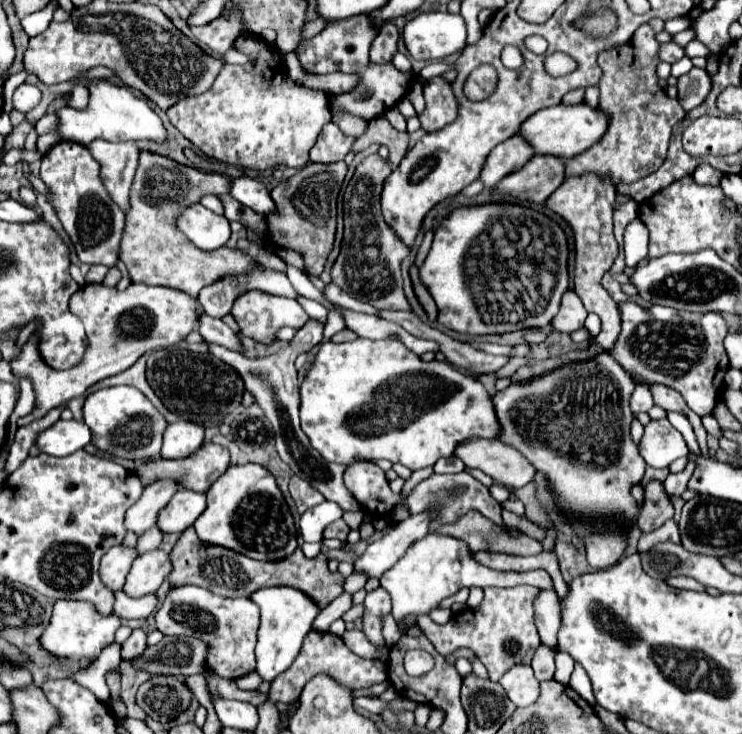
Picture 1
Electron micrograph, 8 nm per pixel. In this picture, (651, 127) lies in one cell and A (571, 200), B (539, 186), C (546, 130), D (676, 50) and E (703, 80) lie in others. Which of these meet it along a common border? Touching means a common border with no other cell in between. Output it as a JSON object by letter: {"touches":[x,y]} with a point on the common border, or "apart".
{"A":{"touches":[596,174]},"B":{"touches":[565,168]},"C":{"touches":[602,135]},"D":{"touches":[659,52]},"E":{"touches":[680,105]}}

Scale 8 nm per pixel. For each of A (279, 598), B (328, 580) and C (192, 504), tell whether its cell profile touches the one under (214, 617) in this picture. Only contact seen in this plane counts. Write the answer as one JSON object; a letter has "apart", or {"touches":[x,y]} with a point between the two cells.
{"A":{"touches":[258,629]},"B":{"touches":[211,591]},"C":"apart"}

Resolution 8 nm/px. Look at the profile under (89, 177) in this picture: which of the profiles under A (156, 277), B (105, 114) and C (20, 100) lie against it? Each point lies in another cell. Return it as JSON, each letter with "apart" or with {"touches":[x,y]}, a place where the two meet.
{"A":{"touches":[121,236]},"B":{"touches":[68,140]},"C":"apart"}

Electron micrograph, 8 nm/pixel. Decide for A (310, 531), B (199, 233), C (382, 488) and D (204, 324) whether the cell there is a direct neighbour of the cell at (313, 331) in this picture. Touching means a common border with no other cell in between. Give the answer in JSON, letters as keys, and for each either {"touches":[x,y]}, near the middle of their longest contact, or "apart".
{"A":{"touches":[336,504]},"B":"apart","C":{"touches":[349,490]},"D":{"touches":[224,346]}}

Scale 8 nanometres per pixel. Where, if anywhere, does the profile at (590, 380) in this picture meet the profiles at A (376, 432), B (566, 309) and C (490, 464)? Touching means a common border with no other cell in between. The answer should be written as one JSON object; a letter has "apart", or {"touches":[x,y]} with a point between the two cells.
{"A":{"touches":[497,417]},"B":"apart","C":{"touches":[521,453]}}

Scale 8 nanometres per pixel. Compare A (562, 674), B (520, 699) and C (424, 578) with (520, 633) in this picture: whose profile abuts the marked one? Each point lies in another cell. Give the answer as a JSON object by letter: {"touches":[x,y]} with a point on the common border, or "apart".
{"A":"apart","B":{"touches":[513,666]},"C":{"touches":[513,586]}}

